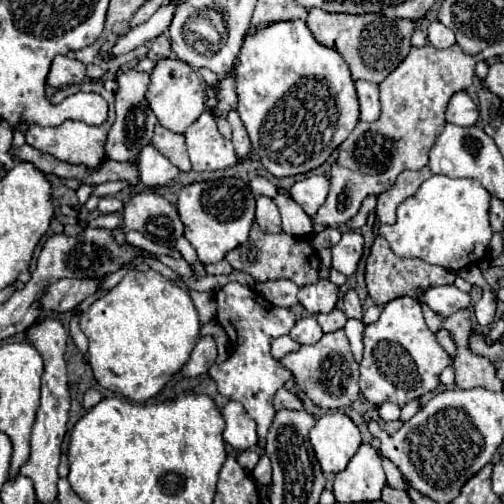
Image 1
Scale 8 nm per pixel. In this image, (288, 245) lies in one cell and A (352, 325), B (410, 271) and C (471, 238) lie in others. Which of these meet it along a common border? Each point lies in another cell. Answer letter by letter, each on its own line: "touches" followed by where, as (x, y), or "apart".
A: apart
B: apart
C: apart

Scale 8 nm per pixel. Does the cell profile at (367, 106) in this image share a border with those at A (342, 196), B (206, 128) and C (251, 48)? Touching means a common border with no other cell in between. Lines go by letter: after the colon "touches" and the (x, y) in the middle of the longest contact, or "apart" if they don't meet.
A: touches (380, 108)
B: apart
C: touches (357, 100)

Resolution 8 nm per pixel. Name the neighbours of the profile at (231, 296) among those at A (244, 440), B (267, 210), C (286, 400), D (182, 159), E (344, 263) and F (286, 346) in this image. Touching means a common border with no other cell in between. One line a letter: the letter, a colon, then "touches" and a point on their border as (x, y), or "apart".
A: touches (250, 417)
B: apart
C: touches (273, 399)
D: apart
E: apart
F: touches (270, 347)

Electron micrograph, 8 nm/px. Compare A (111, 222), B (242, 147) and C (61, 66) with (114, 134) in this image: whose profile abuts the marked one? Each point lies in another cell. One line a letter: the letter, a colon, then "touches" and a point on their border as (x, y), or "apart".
A: apart
B: apart
C: apart

